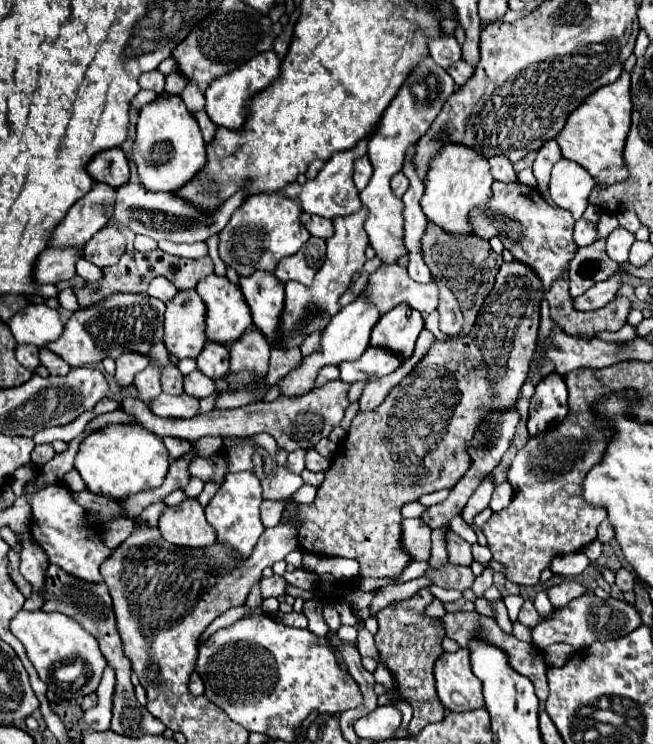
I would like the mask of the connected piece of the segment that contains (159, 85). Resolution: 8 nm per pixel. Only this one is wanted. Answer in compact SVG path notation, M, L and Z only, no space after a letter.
M152 70L152 72L144 72L140 76L140 88L150 88L154 90L156 94L162 94L164 92L164 74L158 72L158 70Z

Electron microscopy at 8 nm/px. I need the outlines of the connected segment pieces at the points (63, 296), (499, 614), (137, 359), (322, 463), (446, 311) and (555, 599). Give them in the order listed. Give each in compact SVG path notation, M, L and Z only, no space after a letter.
M66 288L66 290L60 292L58 302L60 302L62 308L66 308L66 310L70 310L70 312L76 312L76 310L80 308L80 306L76 304L76 296L72 296L72 290L70 290L70 288Z
M496 602L496 622L498 622L498 626L506 632L506 634L510 634L512 632L512 622L508 620L508 614L506 614L506 606L502 604L502 602Z
M124 352L124 356L120 356L120 360L116 360L116 382L120 386L128 386L134 382L134 376L138 372L142 372L148 366L148 358L146 356L136 356L136 352Z
M308 450L308 456L306 456L306 468L312 470L312 472L326 472L330 468L330 460L320 456L316 450Z
M434 280L440 288L440 306L438 306L438 312L440 312L440 332L442 334L448 334L448 336L456 336L462 332L462 312L460 312L460 306L454 298L454 294L448 290L446 284Z
M562 582L562 584L552 586L552 588L548 590L548 598L550 598L550 602L552 602L554 608L562 608L562 606L566 606L574 596L582 596L582 594L586 594L586 588L580 586L578 582Z

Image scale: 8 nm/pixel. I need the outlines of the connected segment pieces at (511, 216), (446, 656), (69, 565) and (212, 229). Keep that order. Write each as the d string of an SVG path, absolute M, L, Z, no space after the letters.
M494 180L490 202L482 208L472 208L472 212L468 214L468 222L474 236L482 240L498 236L504 248L510 250L514 260L530 266L542 280L544 294L550 290L552 282L566 276L568 262L574 258L578 250L578 246L572 240L572 228L574 228L572 214L562 208L552 208L536 192L536 188L528 188L518 180L514 180L512 184Z
M466 648L458 652L444 652L434 666L436 690L444 708L452 712L466 712L484 706L482 684L474 676Z
M36 478L26 482L24 494L28 496L28 504L32 506L32 538L46 552L50 564L56 564L66 574L84 580L84 582L102 582L98 568L112 554L108 546L100 540L100 528L88 526L86 510L74 502L72 492L64 486L64 482L54 482L44 488L36 488Z
M124 184L120 188L116 188L116 204L114 204L114 214L110 218L108 224L114 226L128 226L134 234L144 234L158 240L170 240L170 242L204 242L214 234L220 234L220 230L228 224L230 216L234 210L238 210L244 202L246 194L238 192L232 198L228 198L224 202L224 206L220 206L216 210L216 214L202 214L196 208L192 208L192 204L188 204L186 200L178 200L178 196L174 196L172 192L150 192L146 190L142 184Z

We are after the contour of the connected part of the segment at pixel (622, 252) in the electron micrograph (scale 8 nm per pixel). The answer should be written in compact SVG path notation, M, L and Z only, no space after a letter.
M616 228L606 238L606 254L614 262L620 262L622 264L622 262L628 260L628 252L630 252L632 242L634 242L634 234L632 232L628 232L624 228Z

